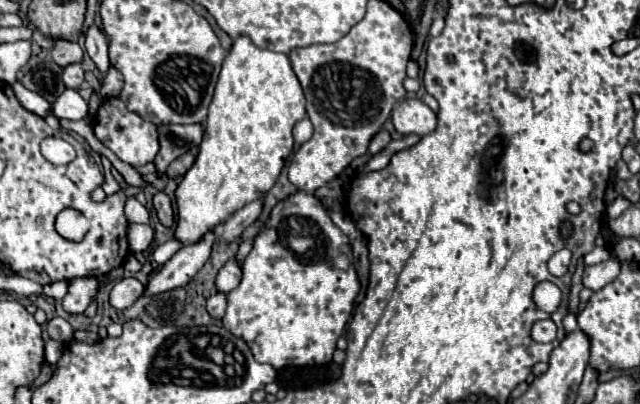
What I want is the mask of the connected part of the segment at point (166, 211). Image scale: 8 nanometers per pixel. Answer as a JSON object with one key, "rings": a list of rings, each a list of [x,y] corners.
{"rings":[[[156,193],[154,195],[154,207],[156,207],[160,223],[164,227],[172,227],[174,225],[174,211],[172,211],[172,203],[166,197],[166,193]]]}

